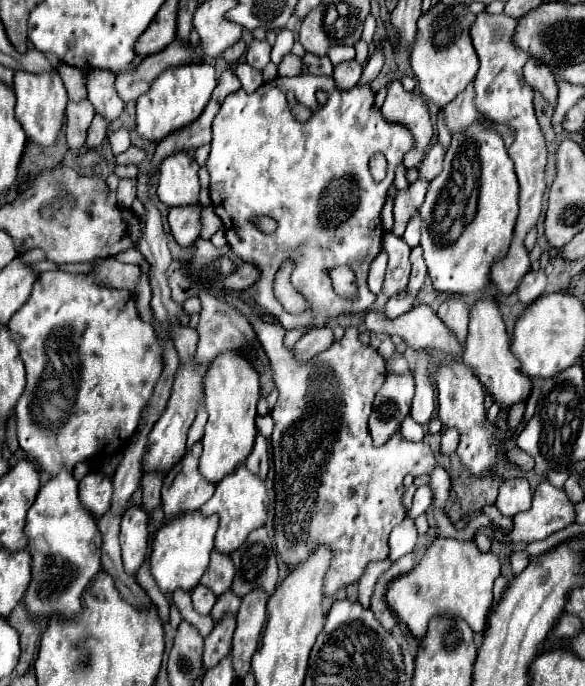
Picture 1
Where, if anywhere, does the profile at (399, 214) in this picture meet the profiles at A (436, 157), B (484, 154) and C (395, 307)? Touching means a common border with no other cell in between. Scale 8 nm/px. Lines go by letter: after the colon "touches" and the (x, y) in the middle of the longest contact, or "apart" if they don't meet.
A: touches (425, 178)
B: touches (425, 197)
C: apart

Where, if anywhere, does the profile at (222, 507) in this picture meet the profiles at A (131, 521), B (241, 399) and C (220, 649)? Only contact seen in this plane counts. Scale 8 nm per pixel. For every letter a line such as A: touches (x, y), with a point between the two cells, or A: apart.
A: apart
B: touches (230, 472)
C: apart

